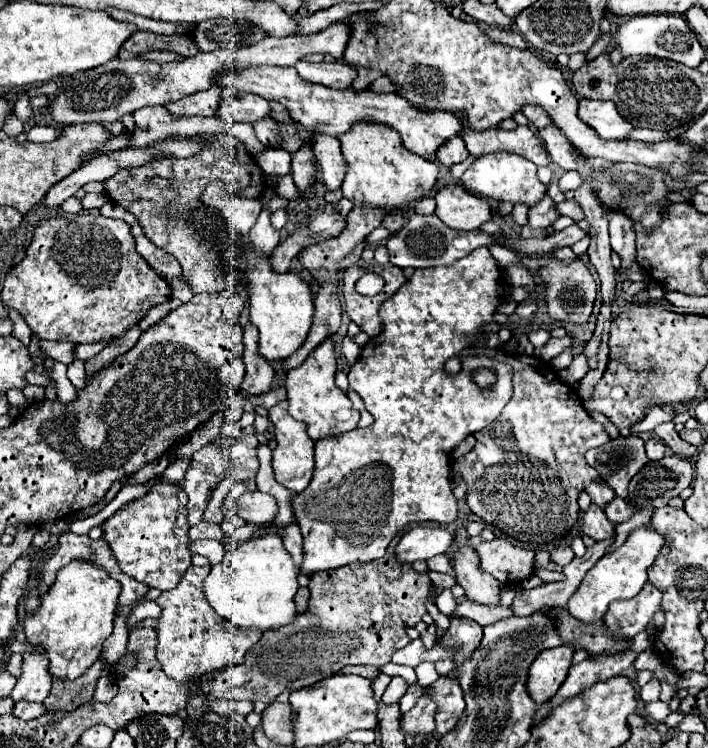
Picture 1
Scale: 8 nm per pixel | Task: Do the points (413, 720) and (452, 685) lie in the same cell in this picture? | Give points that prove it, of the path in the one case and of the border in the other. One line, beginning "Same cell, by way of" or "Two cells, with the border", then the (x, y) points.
Two cells, with the border (431, 686), (430, 695), (437, 705), (435, 714), (435, 734)

